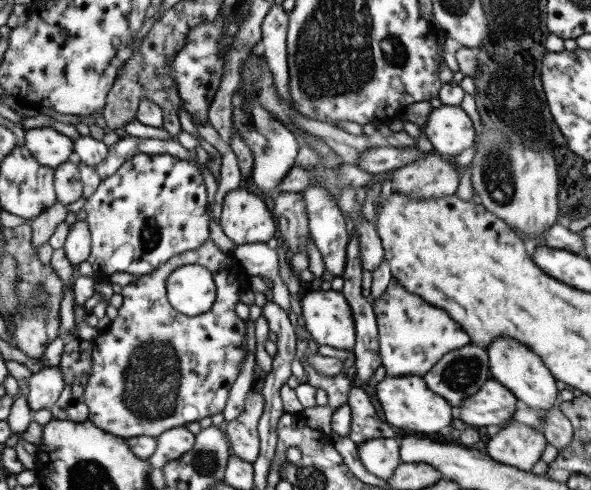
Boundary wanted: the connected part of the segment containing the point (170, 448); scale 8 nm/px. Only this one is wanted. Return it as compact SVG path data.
M185 426L167 429L156 436L154 453L146 459L150 468L161 468L168 460L185 454L194 443L194 435Z

